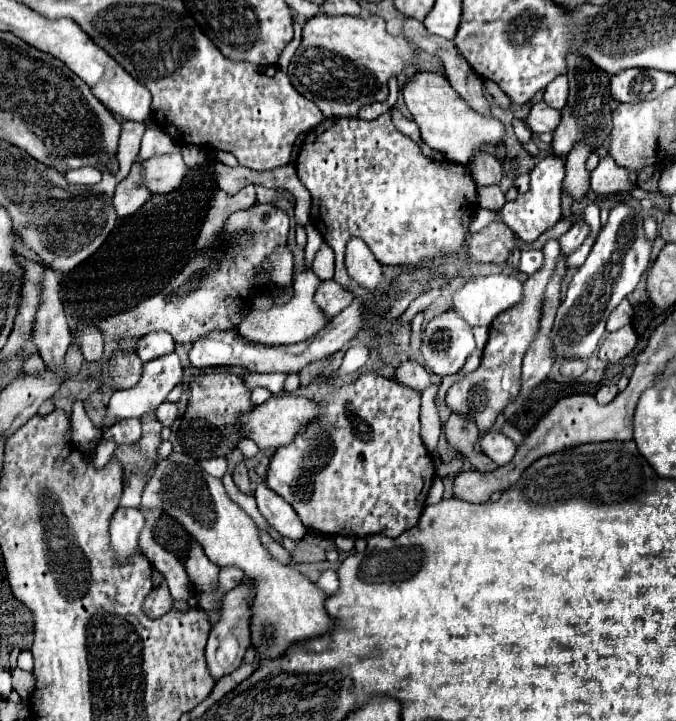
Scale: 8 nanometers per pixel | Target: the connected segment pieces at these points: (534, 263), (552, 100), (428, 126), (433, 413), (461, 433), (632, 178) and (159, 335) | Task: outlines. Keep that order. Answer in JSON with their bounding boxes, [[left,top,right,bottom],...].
[[520,249,544,275],[544,75,568,111],[402,71,504,165],[420,385,442,451],[446,413,480,459],[590,157,636,195],[134,331,174,363]]

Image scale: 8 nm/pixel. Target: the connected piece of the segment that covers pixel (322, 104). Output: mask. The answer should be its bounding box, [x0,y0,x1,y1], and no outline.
[288,13,416,117]

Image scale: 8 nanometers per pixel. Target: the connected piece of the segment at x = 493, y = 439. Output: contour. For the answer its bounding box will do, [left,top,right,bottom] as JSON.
[480,431,516,467]

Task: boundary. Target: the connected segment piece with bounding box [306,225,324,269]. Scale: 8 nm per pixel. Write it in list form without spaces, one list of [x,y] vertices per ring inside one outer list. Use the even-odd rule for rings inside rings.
[[[306,225],[306,233],[308,233],[308,243],[306,243],[306,269],[310,269],[312,257],[314,257],[314,253],[320,249],[320,245],[324,243],[324,239],[322,239],[322,235],[316,231],[316,227]]]

